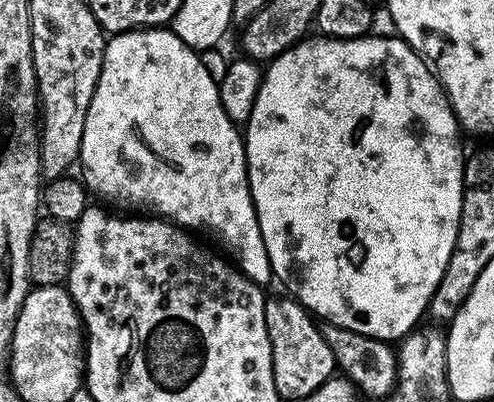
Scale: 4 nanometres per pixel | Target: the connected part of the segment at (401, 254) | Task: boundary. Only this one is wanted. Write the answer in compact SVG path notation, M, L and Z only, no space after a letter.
M377 33L359 35L357 39L330 39L327 37L315 37L316 39L312 39L313 37L305 37L292 47L287 47L277 59L271 60L271 62L263 68L264 80L258 89L258 97L254 101L254 113L250 113L250 121L246 125L248 184L250 185L250 193L252 194L254 209L258 217L258 225L262 229L262 241L266 245L266 253L270 257L273 276L275 276L277 280L281 279L281 281L284 282L284 287L288 290L285 292L287 292L291 298L299 301L317 320L338 325L342 331L362 333L363 335L369 335L375 339L385 341L399 341L423 320L420 318L425 318L428 303L434 297L434 293L438 289L438 281L442 281L442 273L450 261L450 253L454 253L454 249L456 248L458 225L460 224L460 210L462 209L462 197L464 196L466 151L460 148L460 135L462 136L460 122L456 120L456 115L452 111L450 101L444 92L444 86L436 80L436 75L433 73L431 67L428 66L426 60L418 54L411 45L405 43L403 39L393 37L391 34L389 34L390 36L376 34Z

